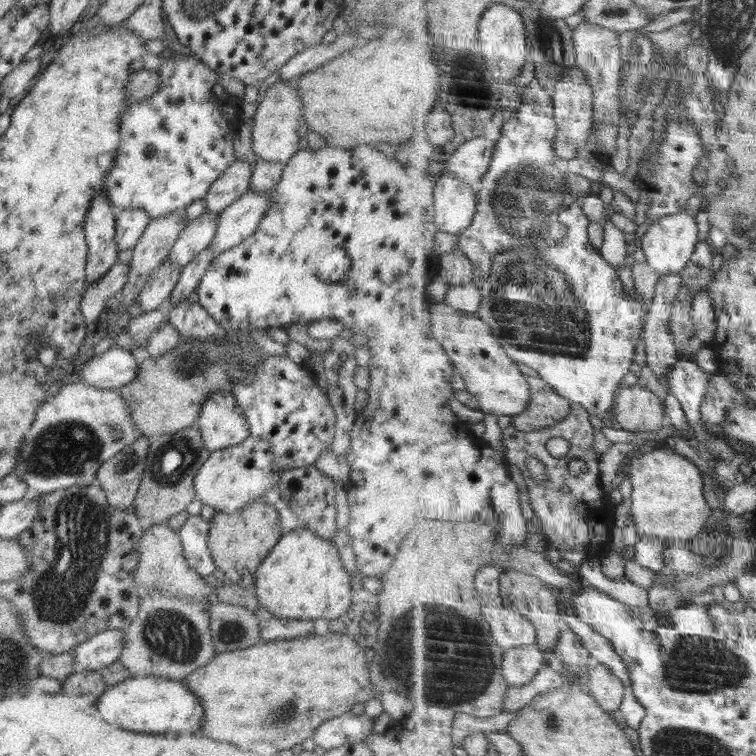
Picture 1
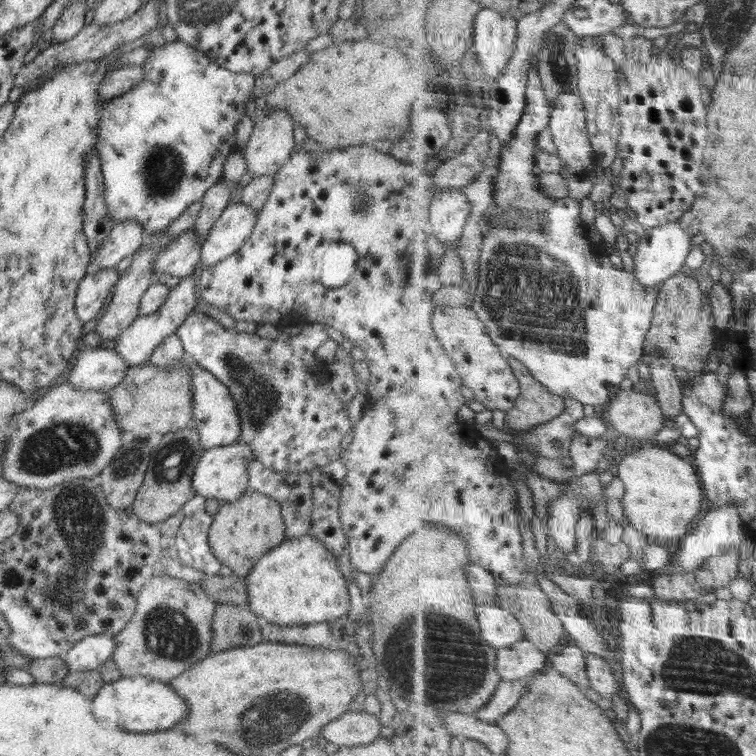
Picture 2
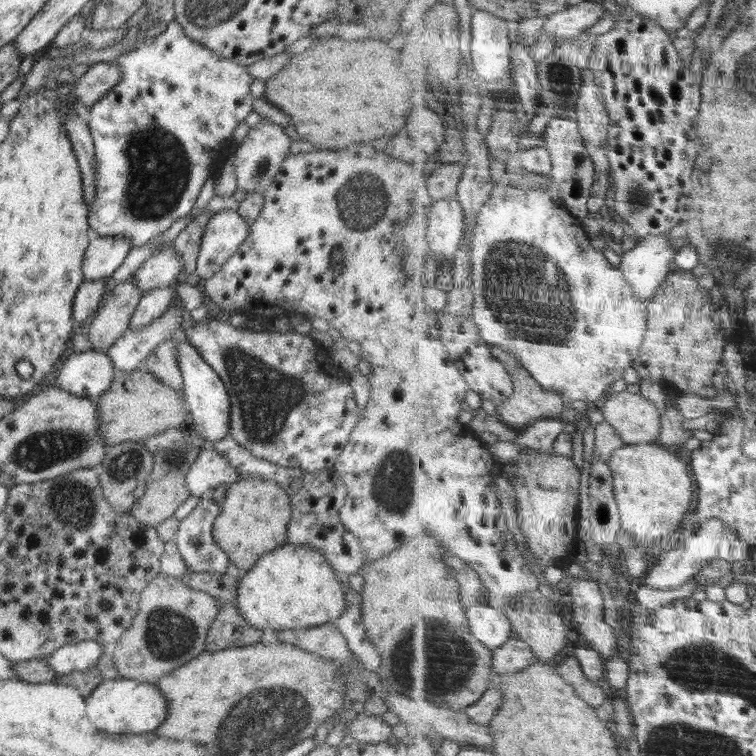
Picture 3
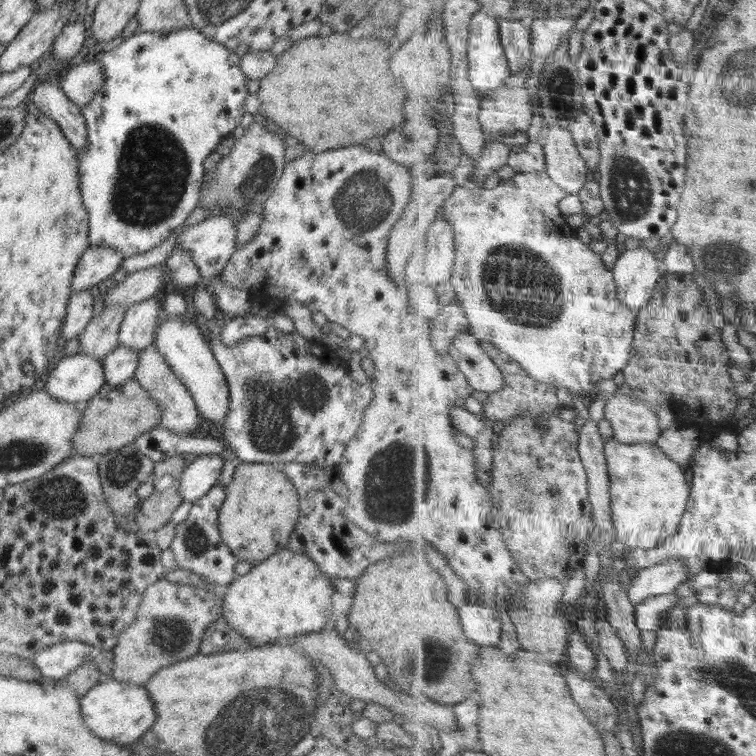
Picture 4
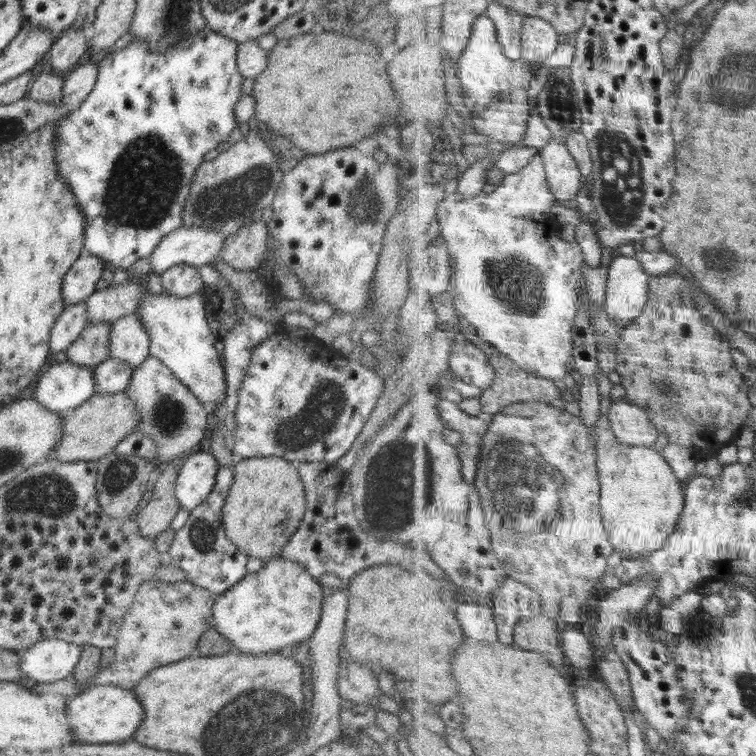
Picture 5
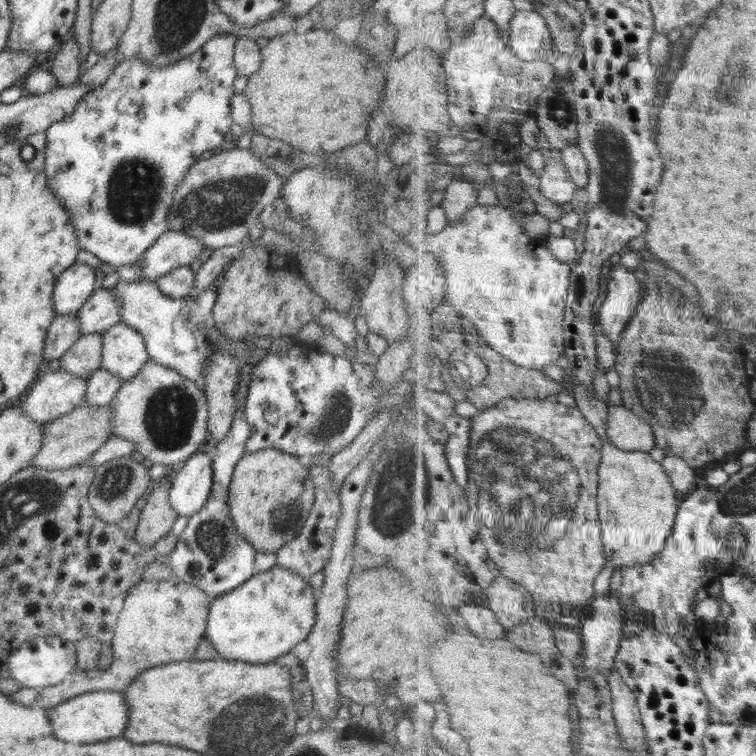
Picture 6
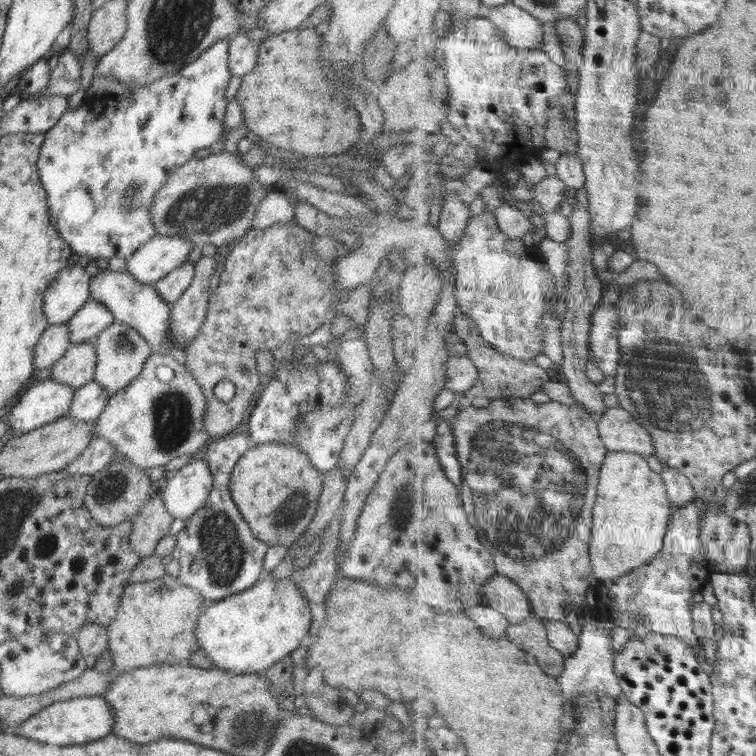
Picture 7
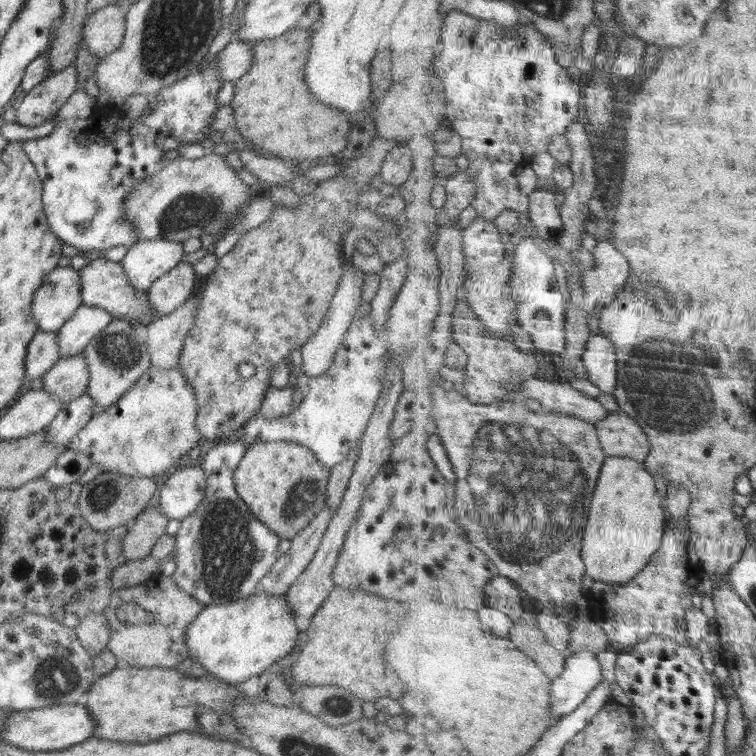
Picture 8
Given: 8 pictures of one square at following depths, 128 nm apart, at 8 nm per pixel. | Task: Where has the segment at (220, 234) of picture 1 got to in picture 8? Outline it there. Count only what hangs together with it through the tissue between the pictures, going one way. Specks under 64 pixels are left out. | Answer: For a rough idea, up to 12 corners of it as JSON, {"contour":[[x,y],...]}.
{"contour":[[136,240],[121,265],[136,292],[182,262],[182,243]]}

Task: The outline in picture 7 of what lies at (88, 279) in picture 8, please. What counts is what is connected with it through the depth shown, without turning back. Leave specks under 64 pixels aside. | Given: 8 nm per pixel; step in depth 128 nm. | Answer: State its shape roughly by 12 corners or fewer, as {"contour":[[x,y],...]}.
{"contour":[[106,267],[90,276],[90,298],[117,323],[172,355],[171,309],[153,285]]}

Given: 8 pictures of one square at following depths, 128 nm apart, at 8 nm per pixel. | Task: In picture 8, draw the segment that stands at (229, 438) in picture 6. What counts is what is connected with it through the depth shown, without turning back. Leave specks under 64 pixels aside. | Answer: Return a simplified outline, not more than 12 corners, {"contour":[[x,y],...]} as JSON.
{"contour":[[248,445],[198,464],[197,512],[173,537],[171,577],[202,607],[258,592],[281,537],[233,475]]}

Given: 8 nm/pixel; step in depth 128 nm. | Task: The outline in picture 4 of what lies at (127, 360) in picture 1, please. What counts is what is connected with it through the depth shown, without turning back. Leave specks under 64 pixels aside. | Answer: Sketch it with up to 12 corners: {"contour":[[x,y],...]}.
{"contour":[[63,357],[44,381],[53,400],[83,406],[106,378],[100,359]]}

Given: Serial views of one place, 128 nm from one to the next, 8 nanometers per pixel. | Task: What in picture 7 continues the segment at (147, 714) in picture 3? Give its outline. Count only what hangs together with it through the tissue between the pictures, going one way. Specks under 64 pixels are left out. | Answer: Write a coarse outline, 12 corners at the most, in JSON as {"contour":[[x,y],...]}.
{"contour":[[103,696],[58,701],[24,720],[24,738],[70,746],[112,730]]}

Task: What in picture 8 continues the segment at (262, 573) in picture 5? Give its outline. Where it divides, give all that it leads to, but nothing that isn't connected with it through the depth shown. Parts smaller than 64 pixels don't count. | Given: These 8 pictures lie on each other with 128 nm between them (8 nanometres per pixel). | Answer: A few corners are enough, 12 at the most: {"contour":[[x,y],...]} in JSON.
{"contour":[[286,596],[203,607],[189,656],[216,681],[251,678],[300,642]]}

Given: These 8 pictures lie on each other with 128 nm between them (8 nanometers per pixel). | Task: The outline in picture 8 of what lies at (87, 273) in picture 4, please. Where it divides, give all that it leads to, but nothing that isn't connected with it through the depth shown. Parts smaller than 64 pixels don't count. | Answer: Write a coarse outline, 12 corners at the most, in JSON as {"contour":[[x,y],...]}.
{"contour":[[56,266],[32,295],[34,324],[57,331],[82,304],[79,271]]}

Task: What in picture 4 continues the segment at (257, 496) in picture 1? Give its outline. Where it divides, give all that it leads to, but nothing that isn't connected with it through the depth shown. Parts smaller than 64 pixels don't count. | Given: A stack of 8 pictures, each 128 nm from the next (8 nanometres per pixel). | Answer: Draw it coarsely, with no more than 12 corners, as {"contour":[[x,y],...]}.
{"contour":[[223,457],[188,458],[180,496],[196,503],[217,484]]}

